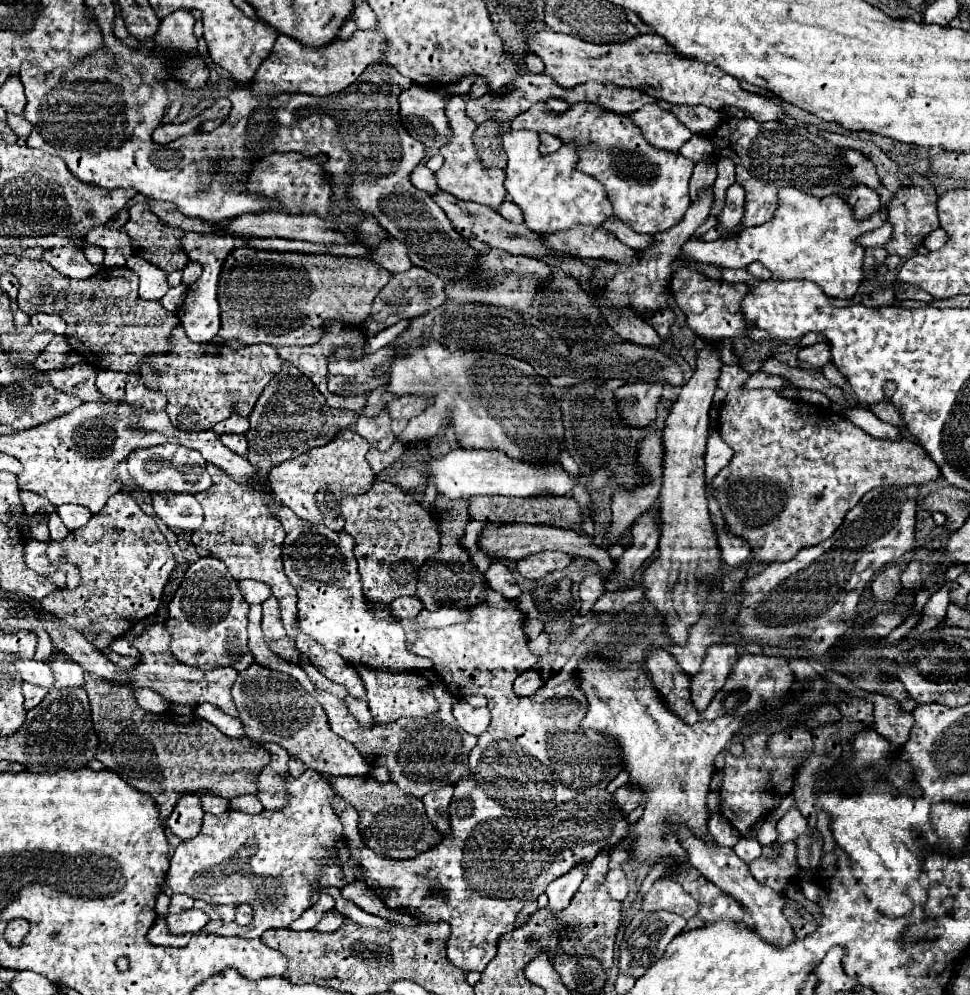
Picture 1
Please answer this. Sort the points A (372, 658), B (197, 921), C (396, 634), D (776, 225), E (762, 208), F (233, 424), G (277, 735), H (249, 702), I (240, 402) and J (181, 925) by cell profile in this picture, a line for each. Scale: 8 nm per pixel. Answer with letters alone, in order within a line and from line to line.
A C
B J
D
E
F
G H
I

